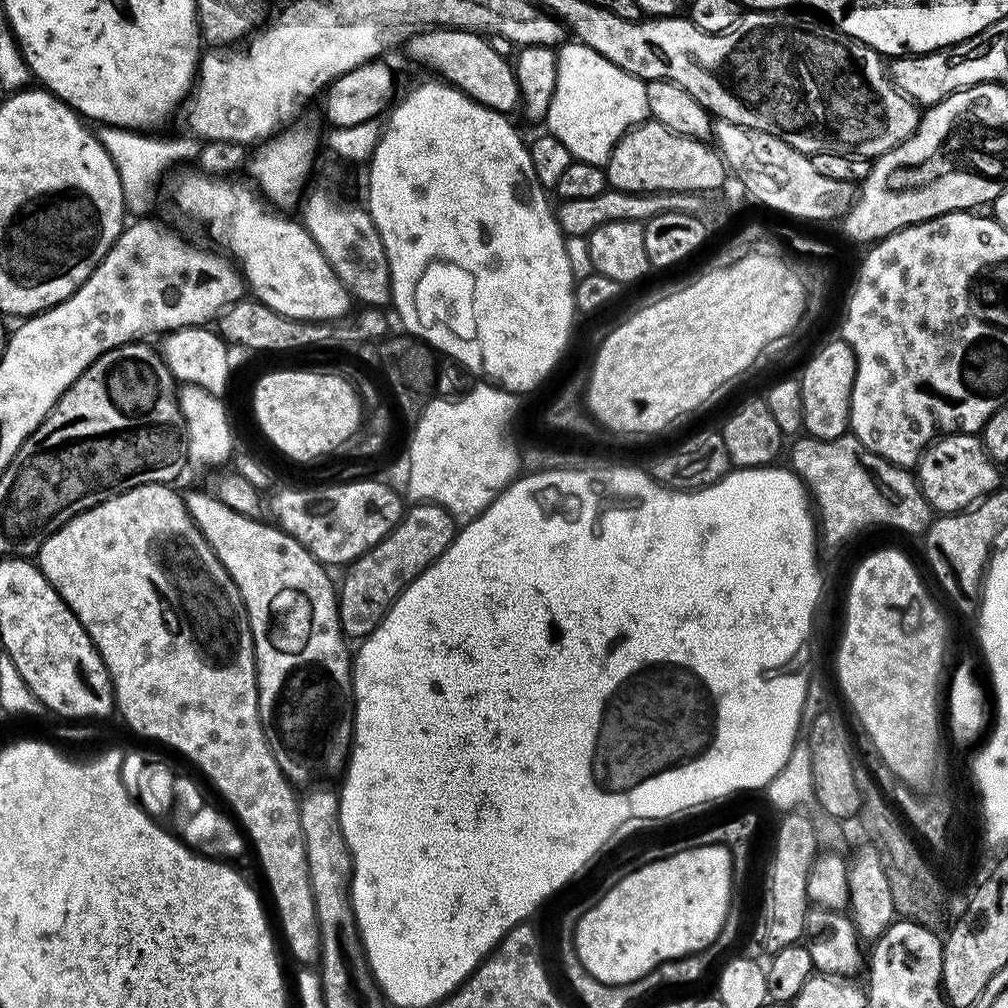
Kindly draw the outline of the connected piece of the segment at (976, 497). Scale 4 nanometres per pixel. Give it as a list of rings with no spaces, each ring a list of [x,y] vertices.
[[[953,432],[941,435],[932,441],[920,455],[918,463],[914,468],[916,483],[920,485],[920,493],[928,500],[928,505],[937,513],[947,514],[949,512],[962,512],[974,504],[980,503],[985,496],[1001,487],[1001,469],[998,467],[992,455],[984,449],[983,439],[979,435],[971,432]]]

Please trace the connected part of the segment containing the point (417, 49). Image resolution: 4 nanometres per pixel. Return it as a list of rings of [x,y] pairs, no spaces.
[[[425,27],[406,40],[406,49],[416,60],[433,68],[439,79],[460,89],[474,102],[495,112],[512,114],[520,108],[520,91],[513,61],[490,46],[487,35],[462,28]]]

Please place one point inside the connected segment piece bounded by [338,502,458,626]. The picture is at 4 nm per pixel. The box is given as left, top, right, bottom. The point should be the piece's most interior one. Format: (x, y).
(427, 529)

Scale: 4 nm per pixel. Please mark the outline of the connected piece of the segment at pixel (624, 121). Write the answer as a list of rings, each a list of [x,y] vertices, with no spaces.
[[[571,43],[560,44],[556,53],[558,82],[550,102],[547,131],[570,150],[573,160],[604,166],[625,133],[649,119],[646,83],[614,66],[614,62],[602,58],[593,48]]]

